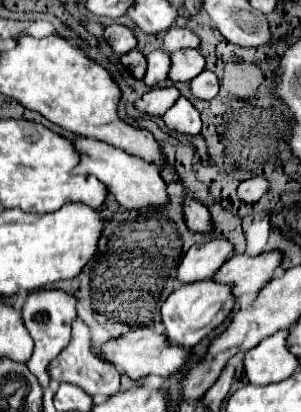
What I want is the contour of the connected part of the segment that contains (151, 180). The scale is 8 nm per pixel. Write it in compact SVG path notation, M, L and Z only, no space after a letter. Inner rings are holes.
M75 137L73 145L75 145L77 153L81 155L75 173L93 175L99 181L103 181L107 191L111 195L115 195L115 199L121 207L125 207L125 209L143 209L143 207L149 207L149 205L155 205L155 207L165 205L167 185L161 179L161 173L153 163L141 161L139 157L125 153L123 149L117 149L109 143L103 143L103 141L91 139L91 137Z

